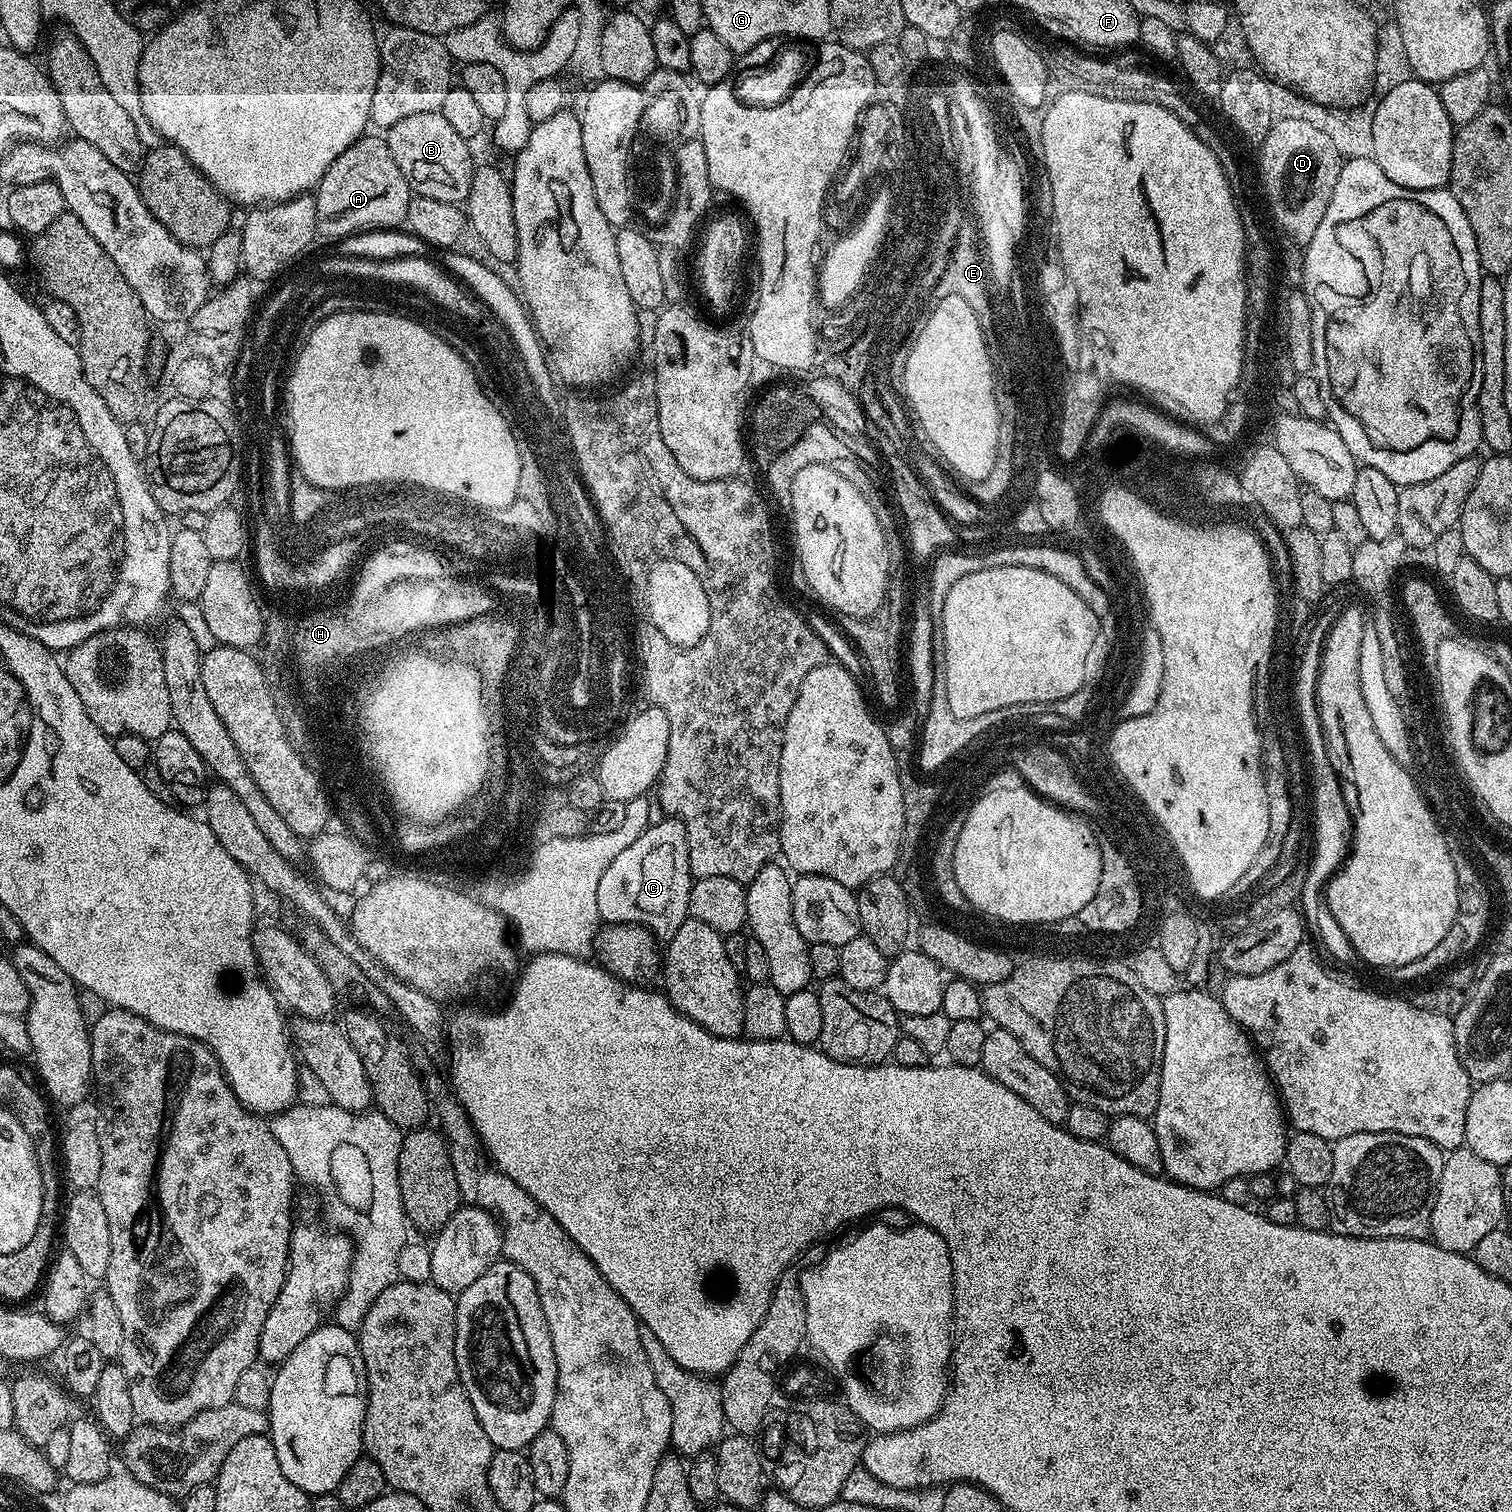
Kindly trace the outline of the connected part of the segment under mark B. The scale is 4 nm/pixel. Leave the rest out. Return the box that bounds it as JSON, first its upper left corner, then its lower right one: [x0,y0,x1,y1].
[386,112,474,205]

